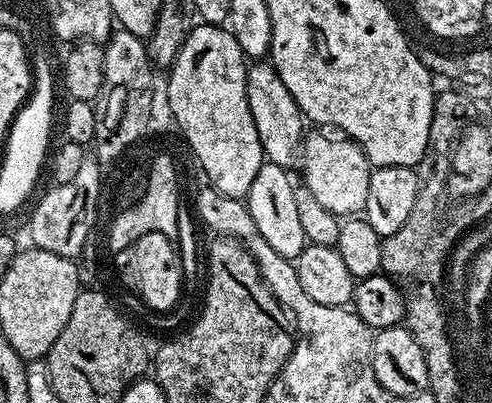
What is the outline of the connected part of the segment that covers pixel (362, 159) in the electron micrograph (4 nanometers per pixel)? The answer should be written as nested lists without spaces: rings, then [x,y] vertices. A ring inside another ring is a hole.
[[[308,133],[301,147],[301,167],[303,166],[302,185],[317,196],[322,206],[329,212],[340,216],[359,216],[363,214],[365,200],[369,196],[369,176],[373,169],[371,161],[359,147],[358,142],[343,136],[326,138],[326,133]]]

